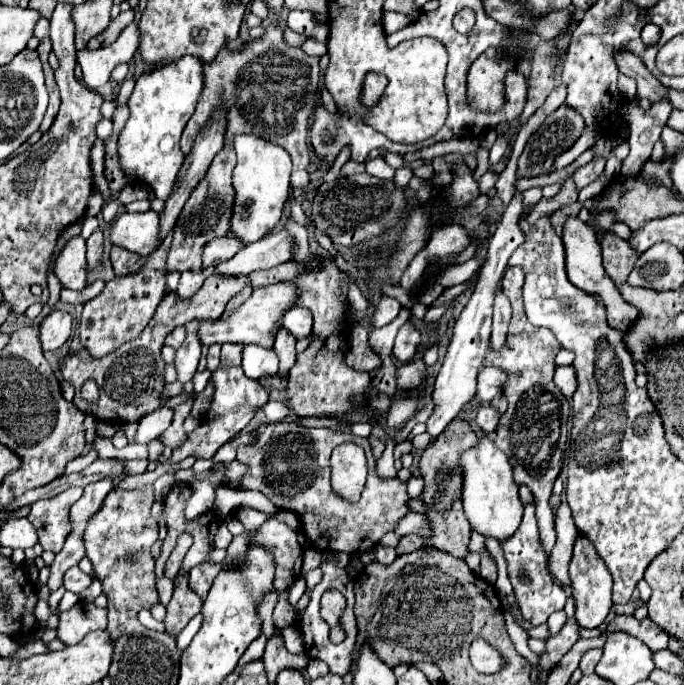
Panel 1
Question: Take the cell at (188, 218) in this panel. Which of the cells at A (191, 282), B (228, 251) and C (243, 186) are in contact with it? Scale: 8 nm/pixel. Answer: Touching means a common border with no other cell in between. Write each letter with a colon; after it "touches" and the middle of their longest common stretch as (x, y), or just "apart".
A: touches (194, 271)
B: touches (204, 246)
C: touches (233, 190)

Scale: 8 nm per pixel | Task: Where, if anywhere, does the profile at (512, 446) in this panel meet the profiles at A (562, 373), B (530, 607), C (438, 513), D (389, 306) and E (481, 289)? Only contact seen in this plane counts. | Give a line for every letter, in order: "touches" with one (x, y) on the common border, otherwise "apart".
A: touches (557, 386)
B: touches (539, 530)
C: apart
D: apart
E: touches (485, 357)

